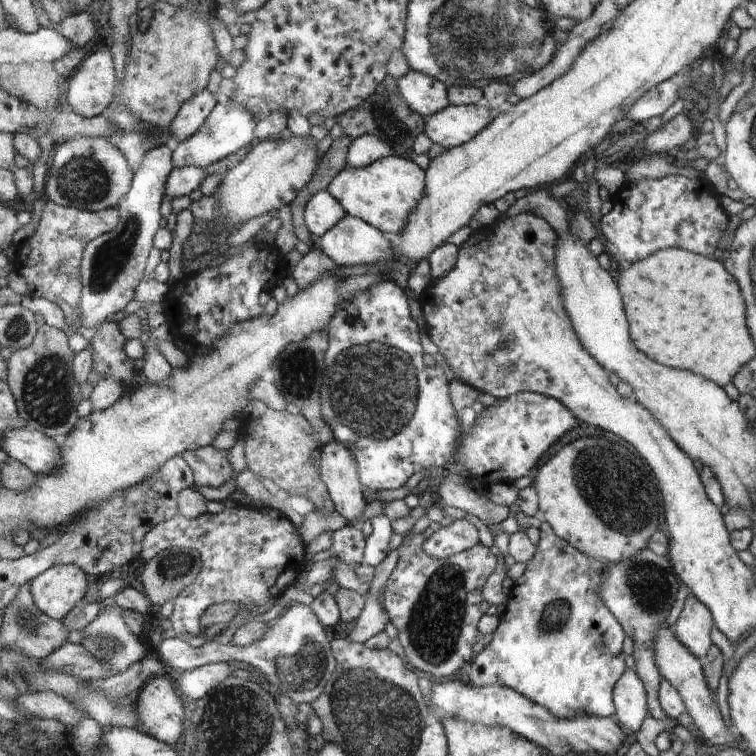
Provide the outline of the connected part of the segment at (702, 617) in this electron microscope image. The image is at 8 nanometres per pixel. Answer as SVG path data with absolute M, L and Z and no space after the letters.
M694 595L686 597L679 619L673 624L675 635L682 641L693 655L702 658L710 646L710 632L714 621L708 607Z

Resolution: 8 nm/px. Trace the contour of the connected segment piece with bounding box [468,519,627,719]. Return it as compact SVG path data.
M542 519L540 525L540 541L535 545L534 556L527 562L526 569L521 577L519 577L508 594L508 604L504 612L500 615L500 625L492 633L491 642L484 647L482 652L475 655L471 661L470 672L468 678L470 684L478 687L479 685L498 685L508 687L509 689L518 691L528 697L536 704L541 704L546 707L551 713L563 719L571 719L582 715L592 715L597 717L612 717L614 714L613 688L616 686L618 679L624 674L624 652L622 652L622 642L624 642L624 631L620 621L610 612L606 606L602 596L599 595L601 585L609 576L609 566L606 562L581 553L577 548L574 548L569 542L565 541L554 532L551 524L548 524Z

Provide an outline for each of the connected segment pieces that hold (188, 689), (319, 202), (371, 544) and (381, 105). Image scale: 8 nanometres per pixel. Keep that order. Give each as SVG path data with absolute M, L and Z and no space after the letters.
M225 663L202 665L183 672L178 679L178 686L188 700L196 702L196 700L204 698L204 694L208 690L216 688L216 685L220 684L224 680L224 676L228 676L229 673Z
M327 190L317 192L310 198L304 211L304 220L315 239L345 218L348 213Z
M386 515L370 518L373 526L372 533L365 538L363 562L370 566L378 566L390 552L390 536L393 530L391 520Z
M379 84L376 92L368 96L360 106L347 110L339 121L343 135L351 136L352 139L365 134L376 135L395 150L394 156L406 158L407 152L412 149L414 139L425 129L425 118L417 112L412 112L401 95L388 91L385 84Z

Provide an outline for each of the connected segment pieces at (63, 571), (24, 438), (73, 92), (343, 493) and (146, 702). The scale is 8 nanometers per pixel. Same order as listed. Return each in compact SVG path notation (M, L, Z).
M74 564L56 565L32 582L34 600L56 620L62 620L86 594L88 578Z
M27 424L6 431L1 446L2 450L6 451L10 457L23 462L37 475L57 472L62 464L61 445L58 444L58 441L45 432L31 429Z
M106 46L94 50L81 64L81 68L69 77L67 100L76 114L95 117L107 112L115 100L116 77L112 55Z
M334 438L324 445L320 467L335 511L349 520L348 525L354 525L367 505L362 500L362 484L358 480L359 468L354 452Z
M152 677L134 696L137 716L134 728L156 737L167 745L174 744L182 732L184 706L176 688L166 677Z

